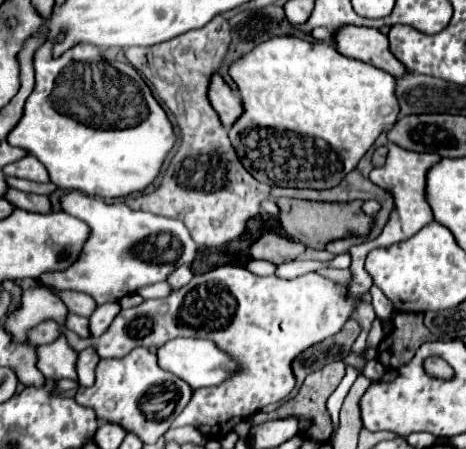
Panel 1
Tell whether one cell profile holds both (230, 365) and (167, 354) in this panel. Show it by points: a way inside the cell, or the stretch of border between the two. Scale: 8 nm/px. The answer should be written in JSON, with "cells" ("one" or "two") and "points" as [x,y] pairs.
{"cells":"one","points":[[199,359]]}

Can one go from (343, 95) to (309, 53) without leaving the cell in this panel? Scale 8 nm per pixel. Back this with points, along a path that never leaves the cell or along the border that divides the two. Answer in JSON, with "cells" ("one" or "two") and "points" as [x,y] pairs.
{"cells":"one","points":[[341,97],[329,85]]}

